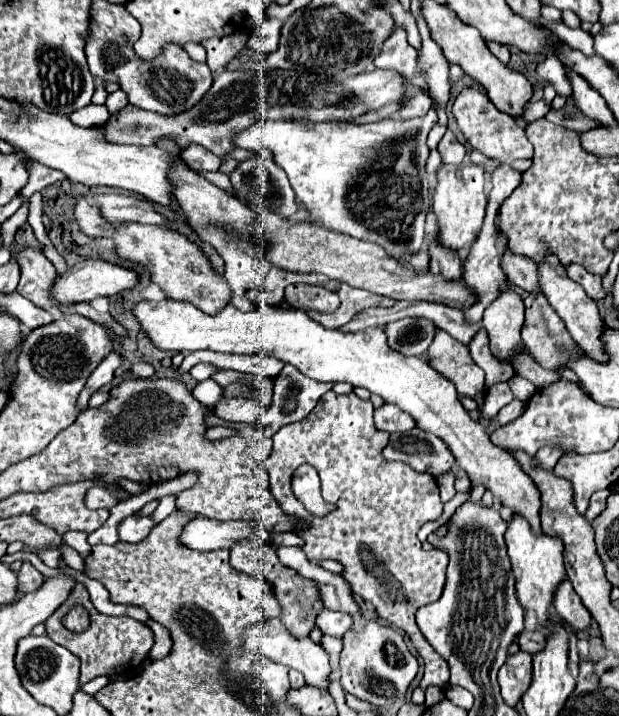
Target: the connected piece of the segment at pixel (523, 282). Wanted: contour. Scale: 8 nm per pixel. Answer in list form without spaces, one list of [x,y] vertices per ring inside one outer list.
[[[505,246],[503,258],[501,258],[501,268],[513,286],[519,286],[527,292],[539,292],[535,262],[531,258],[527,258],[523,254],[515,254],[515,252],[511,252],[509,246]]]

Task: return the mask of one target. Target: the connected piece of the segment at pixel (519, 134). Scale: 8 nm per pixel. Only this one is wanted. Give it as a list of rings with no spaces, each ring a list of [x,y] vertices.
[[[465,88],[457,96],[457,100],[453,102],[453,116],[457,118],[459,130],[465,134],[467,142],[475,150],[485,154],[487,158],[499,160],[502,164],[509,164],[517,158],[531,158],[533,156],[533,146],[527,140],[525,130],[519,126],[519,122],[513,116],[499,112],[483,92]]]

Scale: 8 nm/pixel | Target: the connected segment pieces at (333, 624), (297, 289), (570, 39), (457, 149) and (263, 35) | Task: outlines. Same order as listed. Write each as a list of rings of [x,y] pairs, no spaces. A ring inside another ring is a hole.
[[[325,608],[325,612],[321,612],[321,616],[317,618],[317,628],[323,632],[323,636],[335,636],[335,638],[343,638],[345,632],[353,626],[353,618],[345,616],[341,612],[331,612]]]
[[[295,284],[295,286],[287,286],[285,294],[291,308],[301,308],[305,312],[315,310],[321,314],[331,314],[339,308],[339,296],[321,286]]]
[[[541,20],[545,28],[549,28],[551,32],[555,32],[557,36],[561,36],[563,42],[567,42],[571,48],[575,50],[581,50],[585,56],[593,56],[595,54],[595,48],[593,48],[593,34],[591,32],[585,32],[581,28],[573,30],[573,28],[567,28],[563,22],[549,22],[549,20]]]
[[[451,130],[445,132],[445,136],[441,138],[439,142],[439,154],[441,154],[441,160],[443,164],[453,164],[453,166],[459,166],[465,158],[465,148],[463,144],[453,136]]]
[[[267,18],[267,20],[251,34],[247,46],[253,48],[255,52],[261,52],[261,54],[271,54],[271,52],[275,52],[277,46],[279,46],[279,38],[281,38],[281,26],[283,26],[281,20]]]

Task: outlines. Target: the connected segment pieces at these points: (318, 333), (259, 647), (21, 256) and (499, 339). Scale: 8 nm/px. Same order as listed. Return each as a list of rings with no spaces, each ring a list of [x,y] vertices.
[[[141,300],[133,306],[133,316],[145,330],[147,338],[151,340],[153,346],[159,350],[171,350],[171,352],[193,352],[193,350],[213,350],[213,352],[227,352],[227,354],[267,354],[275,356],[283,362],[289,362],[297,366],[305,376],[323,380],[323,382],[349,382],[359,388],[367,388],[371,394],[377,394],[383,398],[383,402],[399,406],[403,412],[407,412],[417,428],[423,432],[435,434],[441,438],[447,448],[451,450],[453,458],[457,460],[457,466],[467,472],[471,486],[485,486],[499,502],[509,508],[513,514],[523,516],[529,524],[533,534],[541,534],[541,492],[537,492],[537,486],[533,484],[531,476],[523,472],[523,468],[517,464],[513,454],[501,452],[491,440],[485,428],[469,418],[469,414],[463,410],[463,404],[459,402],[459,394],[455,390],[455,384],[433,370],[423,358],[417,356],[403,356],[401,352],[393,350],[387,344],[385,332],[381,328],[365,330],[365,332],[355,332],[355,334],[343,334],[339,330],[327,330],[319,322],[311,320],[305,312],[301,310],[283,310],[283,308],[271,308],[271,306],[259,306],[251,312],[241,312],[233,306],[227,306],[219,310],[217,314],[205,314],[199,308],[195,308],[189,302],[175,302],[175,300],[161,300],[161,302],[151,302],[151,300]]]
[[[277,618],[253,624],[251,628],[245,628],[241,648],[245,648],[245,652],[263,654],[263,656],[267,656],[269,660],[273,660],[277,664],[285,664],[285,666],[289,666],[293,670],[299,670],[305,676],[307,686],[313,686],[313,688],[319,688],[319,690],[329,690],[331,664],[329,664],[329,656],[325,654],[321,644],[311,642],[311,638],[297,640],[297,638],[289,636],[289,632],[285,632],[285,628],[281,628],[281,622]]]
[[[11,242],[9,250],[11,250],[11,256],[17,258],[17,264],[21,264],[19,266],[21,268],[21,280],[19,280],[17,292],[45,310],[49,310],[53,306],[61,308],[49,296],[49,288],[51,288],[51,282],[55,280],[57,272],[53,268],[53,264],[45,258],[45,254],[33,246],[17,244],[17,242]]]
[[[505,286],[499,296],[489,304],[489,308],[483,314],[483,322],[481,326],[487,330],[489,334],[489,342],[491,342],[491,352],[497,358],[509,360],[513,358],[513,354],[523,348],[521,342],[521,324],[523,324],[523,304],[521,304],[521,296]]]

